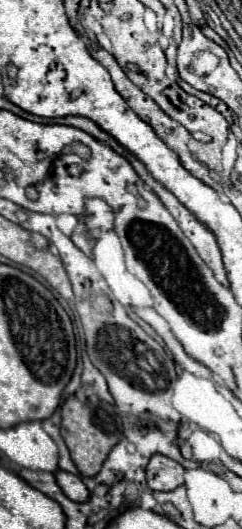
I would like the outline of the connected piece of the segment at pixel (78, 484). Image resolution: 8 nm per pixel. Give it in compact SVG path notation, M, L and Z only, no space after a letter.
M59 470L55 474L55 478L57 478L57 484L61 486L61 490L65 492L65 496L71 498L73 502L85 502L85 498L89 498L89 490L79 476Z

